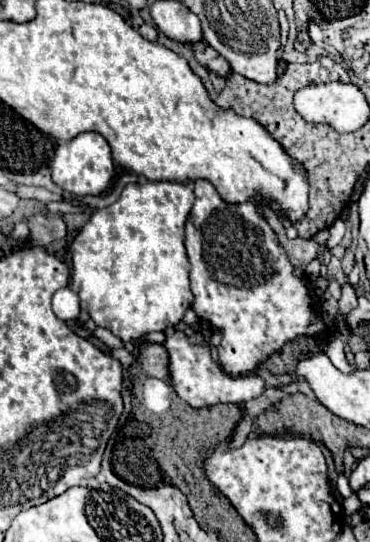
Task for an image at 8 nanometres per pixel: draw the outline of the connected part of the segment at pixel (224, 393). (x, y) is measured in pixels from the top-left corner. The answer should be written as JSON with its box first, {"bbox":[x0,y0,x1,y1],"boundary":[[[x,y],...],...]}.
{"bbox":[165,331,265,409],"boundary":[[[175,331],[165,339],[165,349],[169,353],[169,375],[171,385],[175,393],[187,401],[191,407],[199,409],[216,404],[241,404],[257,398],[259,389],[265,389],[265,383],[259,375],[243,375],[243,377],[231,377],[227,375],[219,363],[211,359],[209,347],[205,345],[189,345],[183,331]]]}

